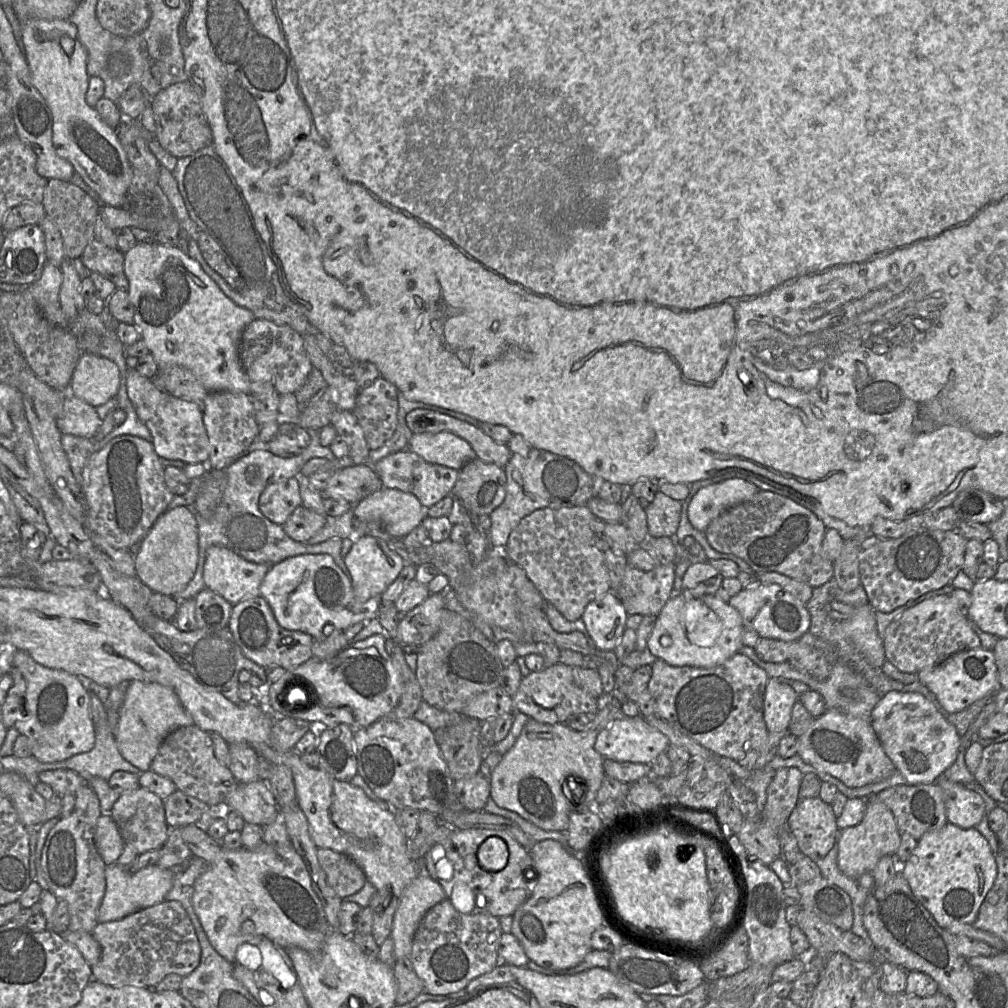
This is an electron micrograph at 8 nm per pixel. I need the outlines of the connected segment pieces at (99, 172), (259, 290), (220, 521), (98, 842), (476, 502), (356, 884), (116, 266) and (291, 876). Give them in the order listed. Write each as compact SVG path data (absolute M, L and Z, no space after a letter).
M32 18L22 21L21 34L32 84L45 99L52 114L52 141L56 153L73 165L75 172L97 194L103 204L121 208L132 180L133 167L115 130L103 122L95 108L86 102L90 77L86 70L87 50L77 38L76 26L68 19Z
M212 143L190 156L179 158L172 174L190 218L212 237L226 254L243 281L242 288L233 289L214 271L203 258L196 241L190 238L187 255L201 265L204 272L228 298L238 306L251 311L256 319L266 319L277 325L289 326L300 335L317 335L320 331L310 324L300 308L284 293L277 267L255 226L243 193L227 165L215 152Z
M308 429L311 436L309 446L298 456L285 459L272 454L268 450L255 450L249 452L226 468L227 483L220 503L211 516L201 517L195 515L198 525L199 557L193 578L186 587L170 596L176 600L194 599L205 588L203 580L206 551L210 546L223 546L232 550L247 561L258 564L277 564L287 558L306 554L329 554L338 567L349 577L349 572L341 557L342 541L332 538L315 545L300 543L291 539L283 527L267 519L259 509L259 498L265 488L273 483L286 481L292 477L299 477L303 466L312 458L334 460L335 456L329 447L320 443L320 430Z
M101 815L98 818L94 828L94 843L106 866L117 864L125 843L111 816Z
M474 458L458 471L451 495L467 511L489 516L504 501L506 473L502 467Z
M317 848L318 862L328 885L340 898L360 891L367 881L362 868L350 857L326 848Z
M94 238L80 257L84 266L110 280L116 290L128 291L129 282L124 272L124 253L118 248L109 248Z
M263 843L256 850L222 847L216 860L195 881L192 906L211 946L231 964L236 961L240 945L255 946L262 938L284 949L294 946L310 953L319 953L331 931L322 904L312 889L306 865L292 844L273 847Z

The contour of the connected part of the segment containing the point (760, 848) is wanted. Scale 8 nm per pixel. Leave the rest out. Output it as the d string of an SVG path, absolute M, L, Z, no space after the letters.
M796 767L778 769L767 788L766 804L759 817L744 819L737 837L751 860L759 860L770 866L774 860L781 857L780 828L786 824L789 815L799 802L803 775Z

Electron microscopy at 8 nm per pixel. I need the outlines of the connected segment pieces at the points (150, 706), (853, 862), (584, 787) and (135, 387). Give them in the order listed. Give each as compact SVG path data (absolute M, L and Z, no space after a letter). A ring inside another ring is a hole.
M132 680L119 709L119 721L115 730L116 745L125 760L141 772L146 772L150 770L163 740L175 729L193 724L192 716L171 688L155 682Z
M864 800L867 800L867 808L862 821L856 826L842 829L837 838L838 867L843 874L851 878L872 873L883 856L896 855L901 841L901 832L891 810L880 800Z
M614 697L595 715L590 727L576 731L565 723L548 724L530 718L515 744L493 770L490 797L501 808L516 812L525 820L548 831L567 831L570 813L586 812L599 805L597 792L605 777L604 758L595 750L598 734L622 716L622 703ZM569 799L576 799L574 806Z
M128 368L126 386L136 414L149 429L153 447L160 458L186 464L208 463L209 438L203 422L203 412L197 404L159 390L152 379L142 376L135 368Z

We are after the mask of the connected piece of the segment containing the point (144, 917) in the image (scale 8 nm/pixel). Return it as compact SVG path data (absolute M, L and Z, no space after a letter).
M164 900L123 919L98 923L91 935L101 948L99 961L91 967L91 977L97 982L110 986L153 988L169 974L177 974L182 978L189 975L200 962L200 946L194 927L187 912L177 901Z

